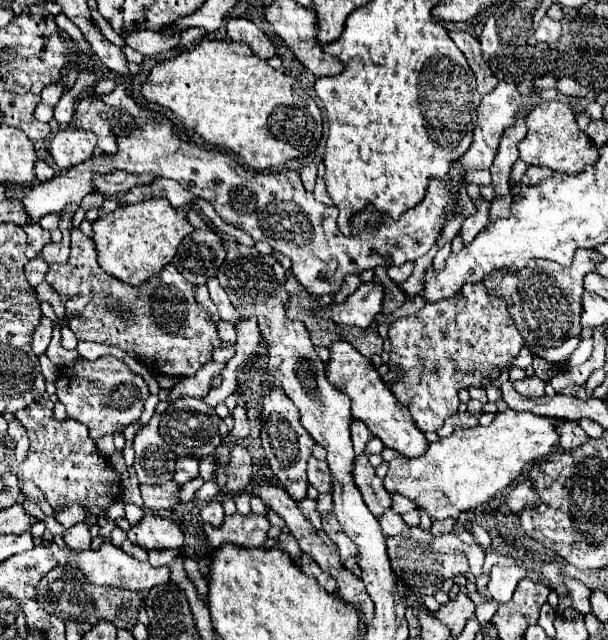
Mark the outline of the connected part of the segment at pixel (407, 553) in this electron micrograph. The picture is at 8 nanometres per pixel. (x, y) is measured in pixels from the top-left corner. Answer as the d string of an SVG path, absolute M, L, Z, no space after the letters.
M420 525L408 527L400 537L386 537L388 557L396 577L416 595L434 595L446 577L464 575L468 571L468 559L462 551L462 541L454 533L442 533L438 539L432 531L424 531Z

